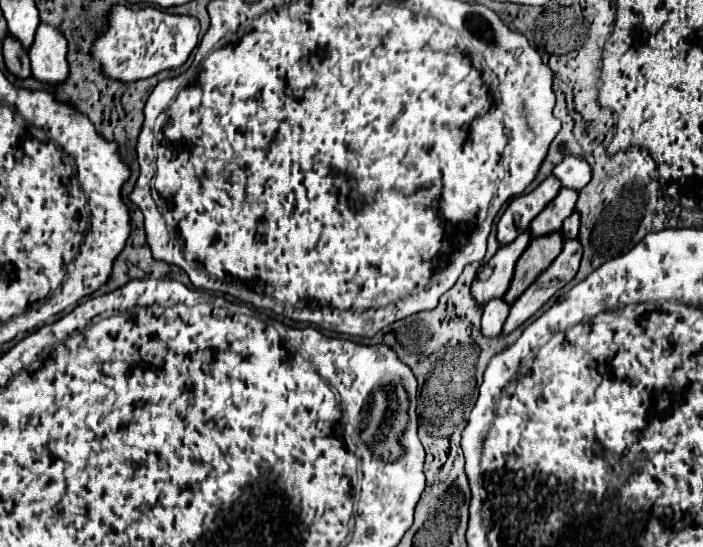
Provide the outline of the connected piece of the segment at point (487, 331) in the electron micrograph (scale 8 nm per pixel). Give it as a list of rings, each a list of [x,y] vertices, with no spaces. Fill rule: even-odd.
[[[496,298],[496,300],[488,302],[488,306],[484,306],[482,320],[480,320],[480,332],[484,338],[500,336],[502,324],[508,316],[508,310],[510,310],[510,306],[502,298]]]

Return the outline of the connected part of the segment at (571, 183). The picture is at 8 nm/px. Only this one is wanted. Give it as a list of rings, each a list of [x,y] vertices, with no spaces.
[[[564,158],[564,162],[560,162],[552,174],[556,174],[556,178],[564,188],[576,192],[580,192],[592,178],[588,162],[584,162],[582,158]]]

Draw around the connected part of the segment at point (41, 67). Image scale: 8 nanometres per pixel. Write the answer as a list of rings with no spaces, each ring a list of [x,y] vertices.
[[[40,26],[36,32],[36,42],[32,44],[30,62],[32,76],[50,86],[58,86],[68,80],[68,62],[66,62],[66,38],[60,30],[50,26]]]

